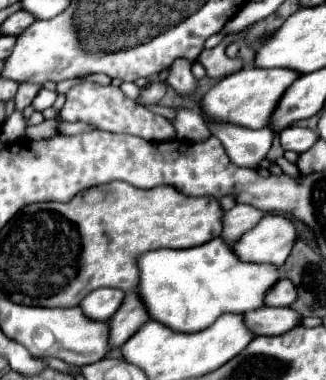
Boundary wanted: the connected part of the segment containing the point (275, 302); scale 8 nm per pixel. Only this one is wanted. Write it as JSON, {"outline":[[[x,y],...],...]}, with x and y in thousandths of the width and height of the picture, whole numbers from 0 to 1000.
{"outline":[[[880,734],[844,745],[813,782],[813,797],[831,808],[887,808],[893,792],[905,792],[905,750],[893,750]]]}

